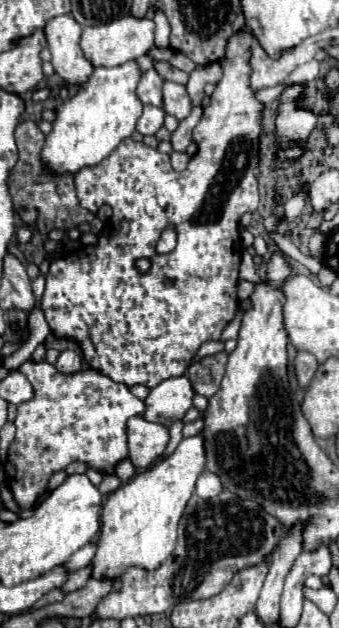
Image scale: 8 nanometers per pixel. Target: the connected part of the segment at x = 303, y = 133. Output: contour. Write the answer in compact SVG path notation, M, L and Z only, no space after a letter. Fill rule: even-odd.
M289 86L285 88L281 96L279 116L277 116L277 134L283 158L297 158L303 154L303 142L307 142L311 130L317 126L317 116L309 110L301 110L295 100L301 94L301 86Z

